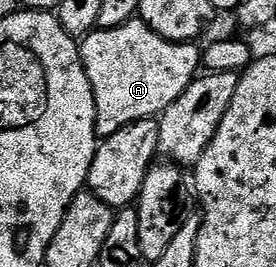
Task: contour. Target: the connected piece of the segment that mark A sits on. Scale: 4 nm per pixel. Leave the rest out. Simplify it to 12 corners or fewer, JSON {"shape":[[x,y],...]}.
{"shape":[[138,19],[82,38],[103,139],[158,118],[201,69],[198,44]]}

